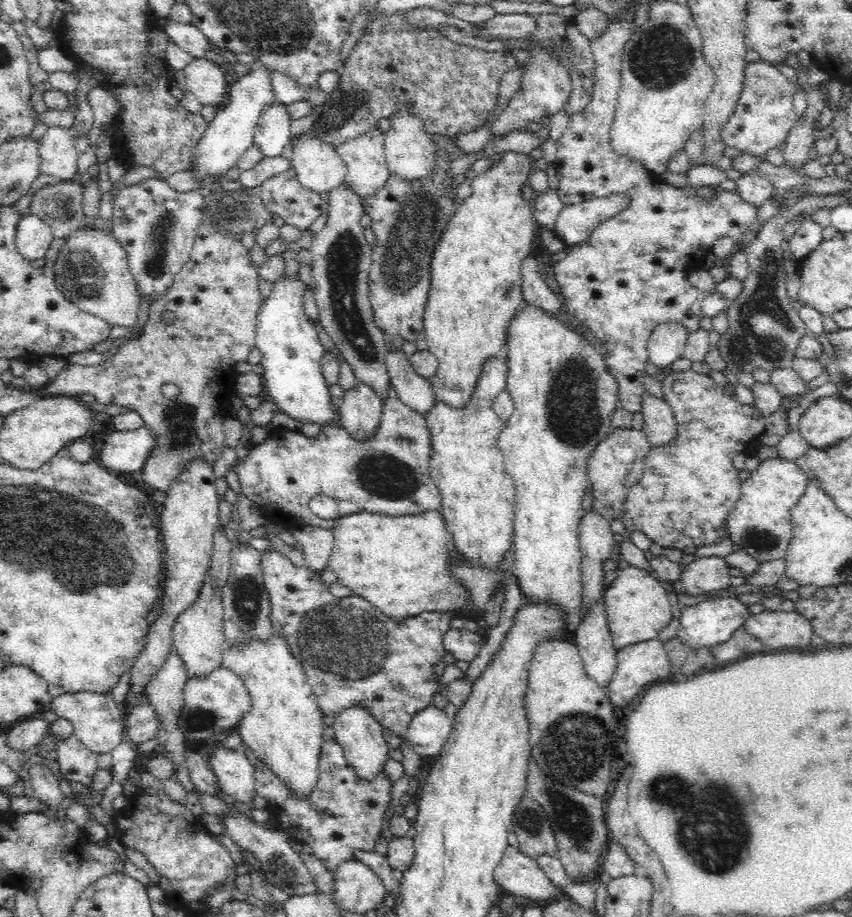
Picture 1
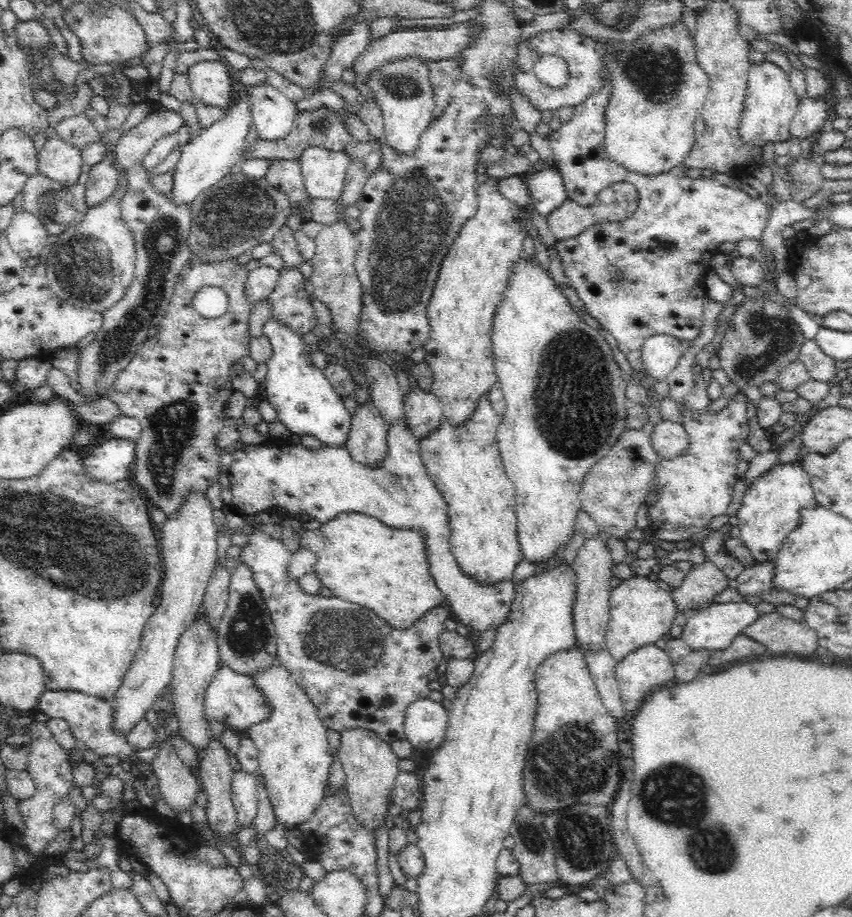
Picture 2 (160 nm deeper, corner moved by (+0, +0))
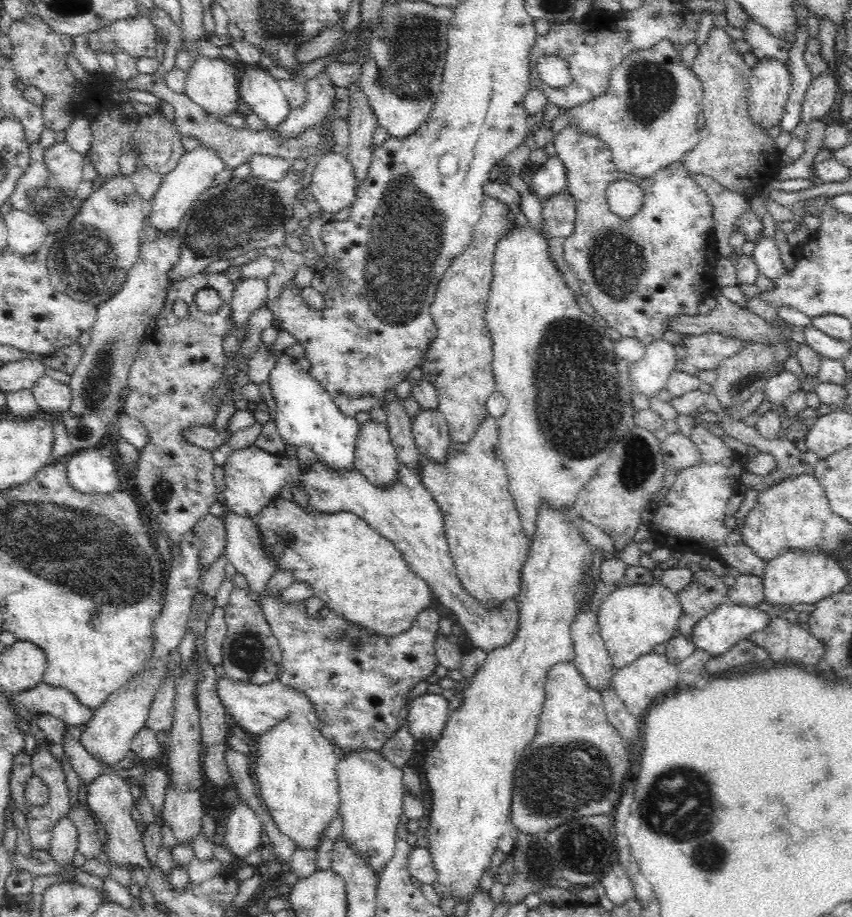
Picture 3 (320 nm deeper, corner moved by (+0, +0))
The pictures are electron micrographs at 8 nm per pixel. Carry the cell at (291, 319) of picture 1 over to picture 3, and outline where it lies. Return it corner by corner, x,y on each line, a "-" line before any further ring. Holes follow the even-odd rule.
283,351
268,377
270,392
272,392
274,402
276,402
274,422
276,423
276,429
278,429
282,442
284,442
285,446
295,447
296,450
300,444
306,444
314,449
316,460
324,461
324,463
332,465
334,469
351,469
354,467
354,449
357,434
360,432
358,422
356,422
354,417
340,411
336,402
330,397
330,393
326,392
326,389
314,378
314,375
310,371
304,370
296,360
296,357
290,356
288,352

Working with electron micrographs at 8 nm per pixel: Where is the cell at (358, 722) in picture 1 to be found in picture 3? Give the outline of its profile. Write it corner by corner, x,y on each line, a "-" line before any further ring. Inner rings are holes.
355,748
338,760
338,796
342,817
342,833
348,837
356,853
370,857
372,867
379,872
393,855
396,826
403,814
403,771
387,760
382,751

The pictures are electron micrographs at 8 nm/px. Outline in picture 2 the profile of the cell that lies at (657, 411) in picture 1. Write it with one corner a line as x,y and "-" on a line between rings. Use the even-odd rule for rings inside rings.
662,419
653,426
654,432
649,438
659,458
678,456
687,447
688,435
678,422

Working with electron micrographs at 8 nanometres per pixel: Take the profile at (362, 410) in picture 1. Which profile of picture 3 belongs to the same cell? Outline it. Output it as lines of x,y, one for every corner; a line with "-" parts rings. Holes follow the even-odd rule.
370,419
366,424
360,426
360,432
357,434
355,449
355,459
353,466
366,475
374,485
387,485
397,475
398,459
395,448
391,443
388,428
382,422
372,422

